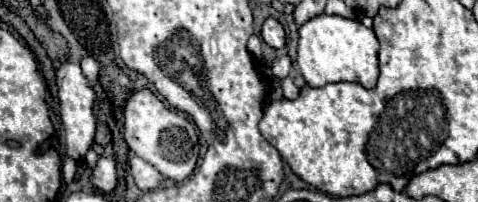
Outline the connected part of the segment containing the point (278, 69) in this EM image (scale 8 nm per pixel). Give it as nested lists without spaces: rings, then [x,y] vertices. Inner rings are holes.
[[[282,56],[278,62],[274,62],[272,72],[278,78],[286,78],[292,72],[292,60],[290,60],[290,56]]]

